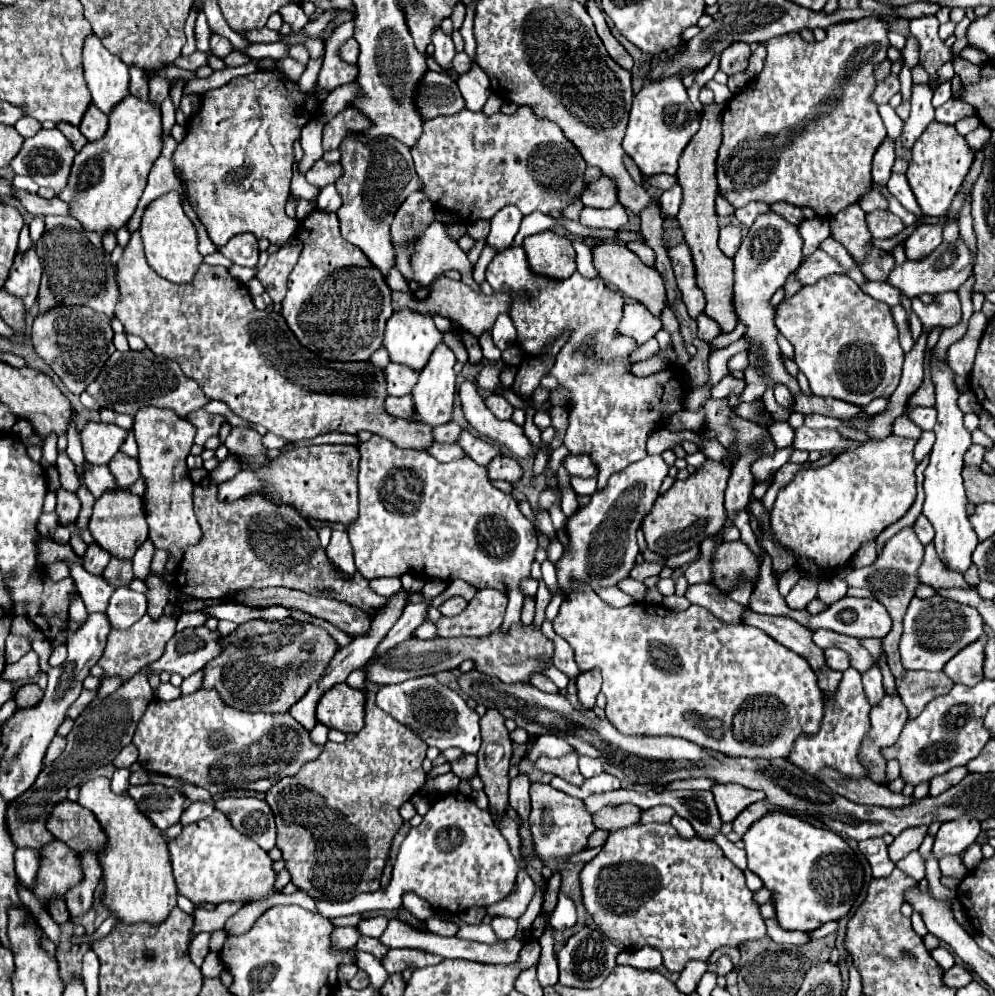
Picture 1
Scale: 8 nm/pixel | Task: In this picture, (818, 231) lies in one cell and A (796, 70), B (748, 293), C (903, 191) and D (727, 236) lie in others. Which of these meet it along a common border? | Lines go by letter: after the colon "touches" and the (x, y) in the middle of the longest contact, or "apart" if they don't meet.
A: touches (823, 217)
B: touches (802, 243)
C: apart
D: apart

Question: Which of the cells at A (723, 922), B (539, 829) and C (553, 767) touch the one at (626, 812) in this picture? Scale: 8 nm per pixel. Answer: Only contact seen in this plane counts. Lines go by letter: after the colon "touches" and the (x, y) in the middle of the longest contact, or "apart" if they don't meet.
A: touches (624, 827)
B: touches (592, 822)
C: apart

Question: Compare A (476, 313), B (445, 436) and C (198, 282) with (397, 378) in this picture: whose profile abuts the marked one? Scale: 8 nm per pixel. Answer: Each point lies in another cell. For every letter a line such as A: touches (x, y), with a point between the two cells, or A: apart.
A: apart
B: apart
C: touches (385, 382)

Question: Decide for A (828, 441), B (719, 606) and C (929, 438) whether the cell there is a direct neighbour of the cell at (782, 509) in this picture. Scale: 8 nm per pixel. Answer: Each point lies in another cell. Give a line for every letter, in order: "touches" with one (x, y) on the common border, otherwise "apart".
A: touches (851, 450)
B: apart
C: touches (913, 453)

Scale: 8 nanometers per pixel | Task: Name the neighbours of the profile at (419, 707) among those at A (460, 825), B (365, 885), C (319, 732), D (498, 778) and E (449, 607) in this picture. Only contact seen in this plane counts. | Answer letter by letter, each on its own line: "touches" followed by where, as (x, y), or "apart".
A: apart
B: touches (400, 722)
C: apart
D: touches (480, 735)
E: apart

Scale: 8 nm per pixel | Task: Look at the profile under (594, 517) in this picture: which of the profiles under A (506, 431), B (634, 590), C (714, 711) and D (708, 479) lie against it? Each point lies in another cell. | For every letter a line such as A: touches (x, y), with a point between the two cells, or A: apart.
A: apart
B: touches (621, 579)
C: touches (582, 581)
D: touches (649, 511)

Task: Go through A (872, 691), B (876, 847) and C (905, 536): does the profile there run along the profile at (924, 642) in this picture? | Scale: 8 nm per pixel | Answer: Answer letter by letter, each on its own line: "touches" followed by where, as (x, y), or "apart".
A: apart
B: apart
C: touches (901, 635)

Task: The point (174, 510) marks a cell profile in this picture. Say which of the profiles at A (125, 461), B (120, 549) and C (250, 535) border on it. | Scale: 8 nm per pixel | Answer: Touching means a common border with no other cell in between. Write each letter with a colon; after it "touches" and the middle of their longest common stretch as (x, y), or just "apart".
A: touches (138, 468)
B: touches (145, 516)
C: touches (197, 522)

